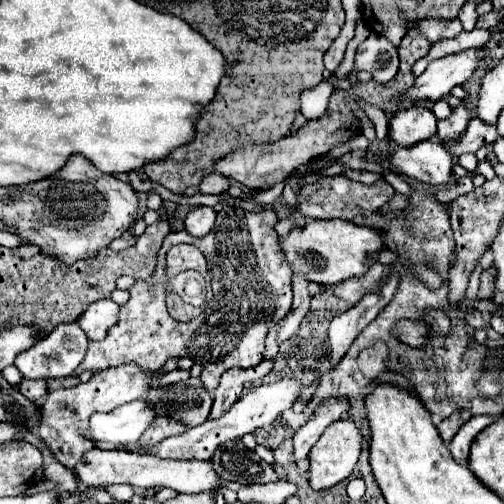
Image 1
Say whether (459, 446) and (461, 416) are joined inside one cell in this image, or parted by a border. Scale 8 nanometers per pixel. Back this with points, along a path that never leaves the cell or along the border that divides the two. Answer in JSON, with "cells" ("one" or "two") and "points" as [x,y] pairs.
{"cells":"two","points":[[447,446],[451,443],[453,436],[459,431],[459,428],[474,415]]}

